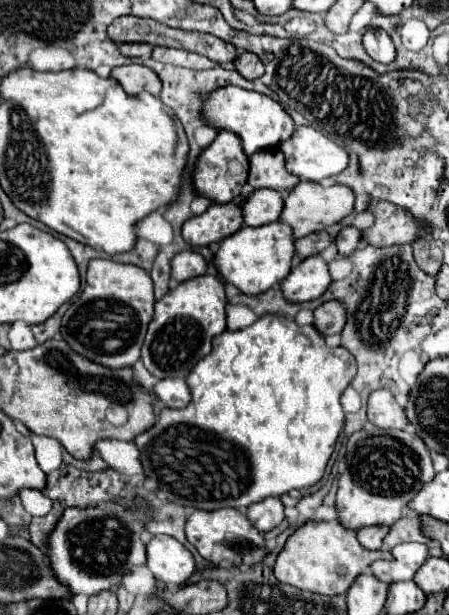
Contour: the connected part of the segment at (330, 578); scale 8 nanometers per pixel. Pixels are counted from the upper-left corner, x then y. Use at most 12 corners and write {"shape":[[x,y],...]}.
{"shape":[[340,520],[300,526],[274,576],[336,596],[390,550],[364,548]]}

